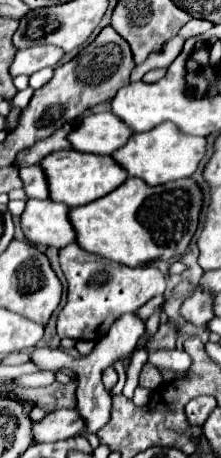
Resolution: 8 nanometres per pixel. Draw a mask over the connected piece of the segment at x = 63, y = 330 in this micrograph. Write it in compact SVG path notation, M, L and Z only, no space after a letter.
M77 244L59 250L59 264L67 278L67 304L57 318L57 334L61 338L99 340L121 314L135 312L149 298L161 296L167 288L163 272L155 266L129 268L97 254L89 254Z

